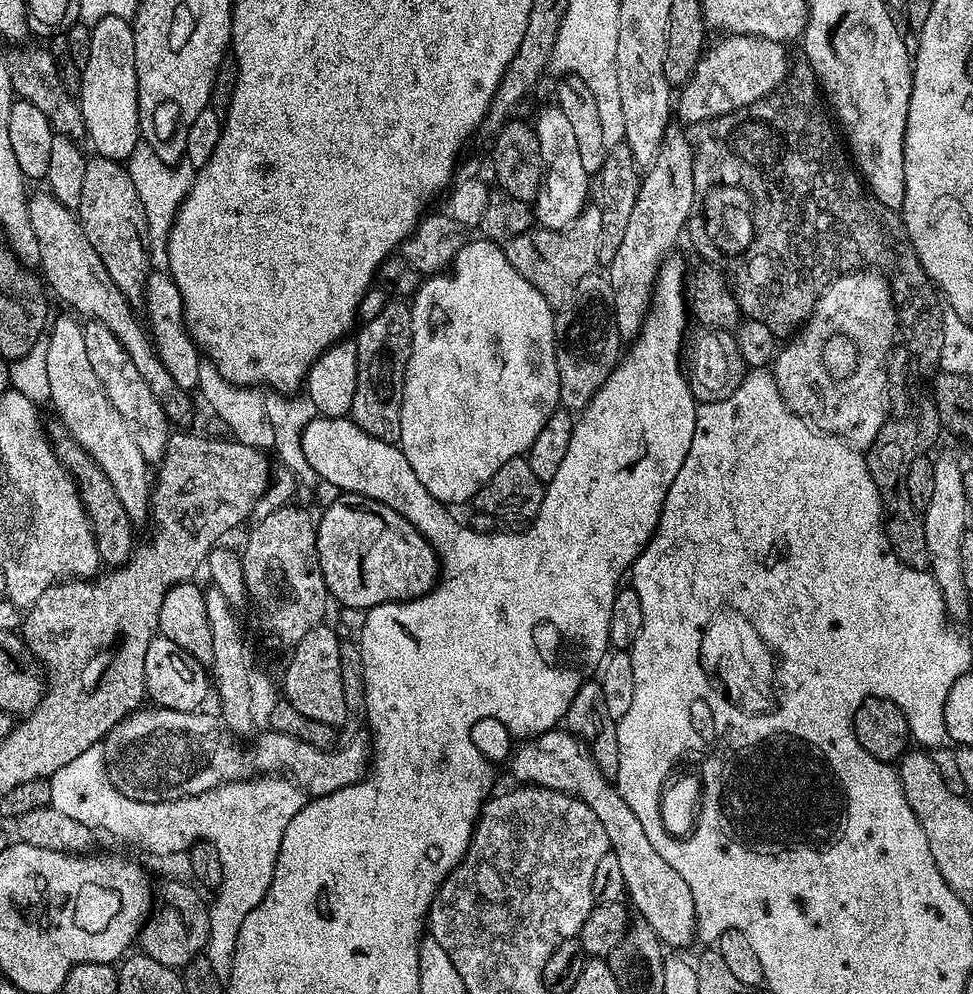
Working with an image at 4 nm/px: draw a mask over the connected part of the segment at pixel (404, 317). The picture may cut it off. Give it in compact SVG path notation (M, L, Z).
M393 299L376 317L364 320L362 326L364 329L354 336L357 389L354 390L350 419L366 434L387 444L396 444L402 434L402 390L412 349L411 307L403 299Z

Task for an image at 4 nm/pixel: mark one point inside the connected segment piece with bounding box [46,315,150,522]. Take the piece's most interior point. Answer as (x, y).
(89, 416)

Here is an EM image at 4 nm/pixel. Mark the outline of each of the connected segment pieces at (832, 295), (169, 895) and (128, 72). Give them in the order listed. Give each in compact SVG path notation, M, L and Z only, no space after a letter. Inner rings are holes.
M849 276L845 280L840 280L838 284L834 284L828 289L828 293L820 302L820 306L816 309L816 314L812 318L811 324L808 325L807 331L800 336L799 340L793 341L789 339L784 348L781 347L775 353L775 357L770 364L770 371L776 380L778 390L782 394L782 398L786 402L786 406L791 412L798 416L804 417L813 428L834 436L848 443L852 448L857 450L867 450L872 447L872 443L878 438L878 434L882 430L882 426L888 423L890 419L890 402L884 399L884 352L888 348L888 339L892 332L892 309L889 307L888 293L885 292L884 284L876 279L876 276Z
M180 880L166 881L160 888L160 896L158 892L160 909L151 913L150 919L138 933L138 948L140 944L139 951L143 955L154 958L154 962L162 962L162 966L177 970L183 969L185 964L189 964L208 947L209 905L195 892L197 889L188 884Z
M107 16L95 21L91 25L92 37L90 38L90 58L83 64L80 76L80 92L78 103L80 113L84 119L86 140L92 143L92 152L98 156L105 156L111 160L127 161L141 143L140 119L138 118L138 78L134 66L134 34L132 25L125 17Z

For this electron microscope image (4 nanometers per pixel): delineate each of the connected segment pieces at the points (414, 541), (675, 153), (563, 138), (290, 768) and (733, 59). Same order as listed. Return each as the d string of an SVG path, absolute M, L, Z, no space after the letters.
M341 494L336 501L328 508L323 509L319 513L318 523L316 526L316 549L318 550L318 558L320 559L320 569L322 570L322 578L324 584L328 588L328 595L333 601L336 600L340 604L345 604L348 608L360 608L359 610L367 610L378 606L379 604L389 604L392 600L415 600L418 596L424 596L431 588L436 587L438 577L442 572L442 564L438 559L436 551L430 546L430 542L424 539L419 530L406 518L402 518L394 510L390 510L390 506L386 506L377 500L371 500L365 496L357 496L355 494Z
M672 122L665 129L658 154L654 162L647 165L640 189L636 191L634 210L630 214L626 231L622 234L618 254L614 254L612 263L606 268L608 281L612 283L612 309L616 315L616 329L624 342L635 340L640 333L644 316L652 303L652 289L660 265L673 251L672 246L696 204L698 171L694 144L691 139L688 141L687 134L679 127L684 129L679 123Z
M549 106L537 120L534 120L536 137L540 143L544 178L540 182L540 192L534 201L534 220L542 228L564 228L578 218L585 204L589 203L588 180L590 174L582 167L582 158L578 154L576 136L572 123L566 114L555 106Z
M144 706L127 716L102 741L110 782L126 794L126 798L153 804L197 796L248 773L279 774L315 798L357 784L370 764L369 741L360 736L354 737L345 748L340 746L323 752L314 746L306 746L306 742L298 742L298 738L290 738L290 734L271 730L264 730L257 738L256 748L245 750L243 760L239 750L227 740L229 737L222 731L217 717L203 716L202 713L200 710L179 712Z
M733 34L722 39L702 54L695 74L679 91L676 114L683 123L700 124L739 111L775 92L787 79L790 59L783 43L754 35Z

